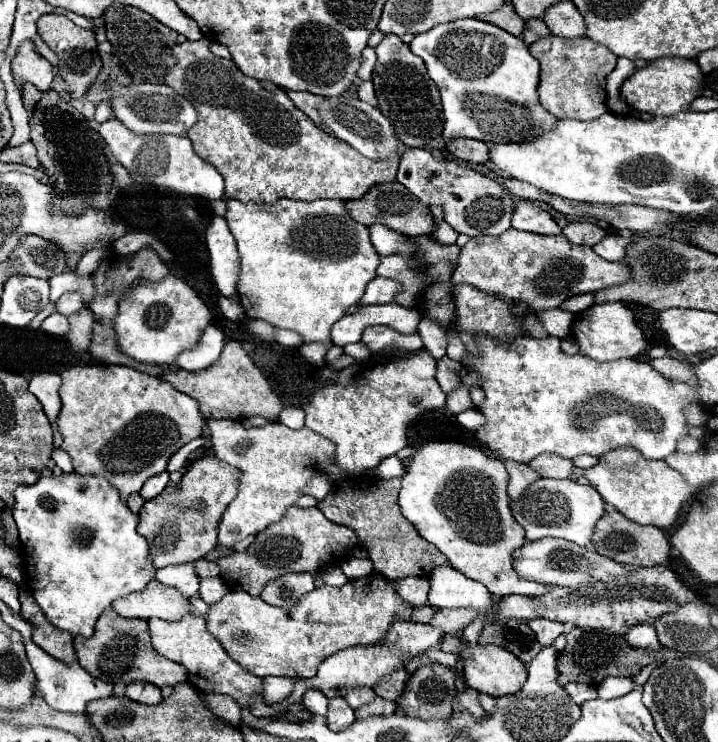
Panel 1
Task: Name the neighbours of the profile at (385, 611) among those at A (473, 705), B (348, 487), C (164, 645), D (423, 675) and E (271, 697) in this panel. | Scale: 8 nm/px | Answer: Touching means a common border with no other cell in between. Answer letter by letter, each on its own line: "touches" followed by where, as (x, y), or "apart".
A: apart
B: touches (384, 575)
C: touches (227, 652)
D: apart
E: touches (279, 676)

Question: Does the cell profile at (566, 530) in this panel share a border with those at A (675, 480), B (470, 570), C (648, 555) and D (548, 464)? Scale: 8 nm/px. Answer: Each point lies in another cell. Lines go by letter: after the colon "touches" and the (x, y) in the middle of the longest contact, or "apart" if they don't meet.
A: touches (599, 494)
B: touches (517, 521)
C: touches (595, 526)
D: touches (555, 478)

